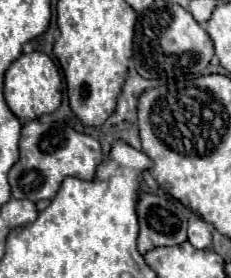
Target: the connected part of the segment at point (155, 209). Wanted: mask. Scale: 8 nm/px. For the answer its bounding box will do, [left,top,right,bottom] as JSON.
[136,192,188,254]

